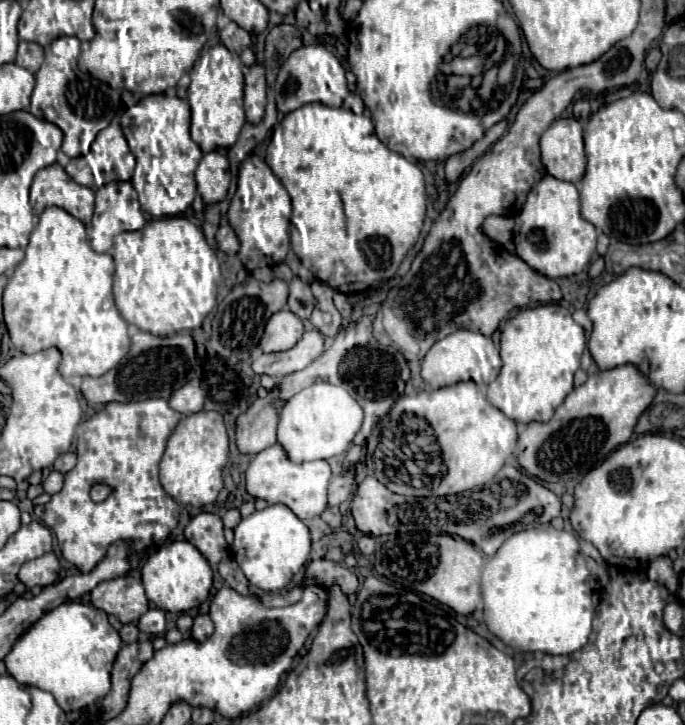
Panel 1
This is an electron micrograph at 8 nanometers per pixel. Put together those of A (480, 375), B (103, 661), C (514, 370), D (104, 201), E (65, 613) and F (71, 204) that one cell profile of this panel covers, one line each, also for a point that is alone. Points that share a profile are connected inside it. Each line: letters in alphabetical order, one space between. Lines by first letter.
A
B E
C
D
F

